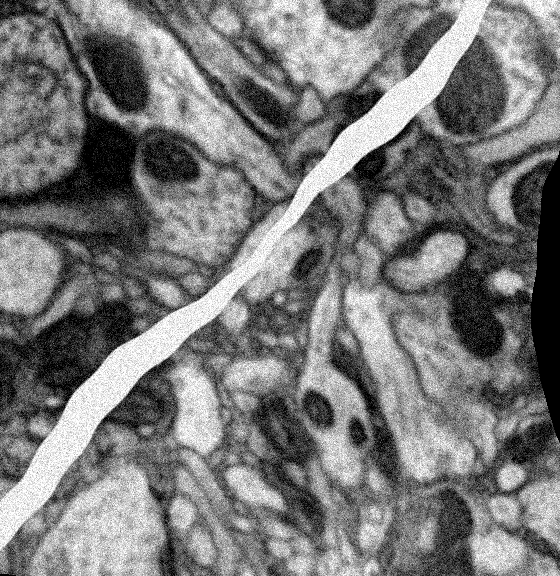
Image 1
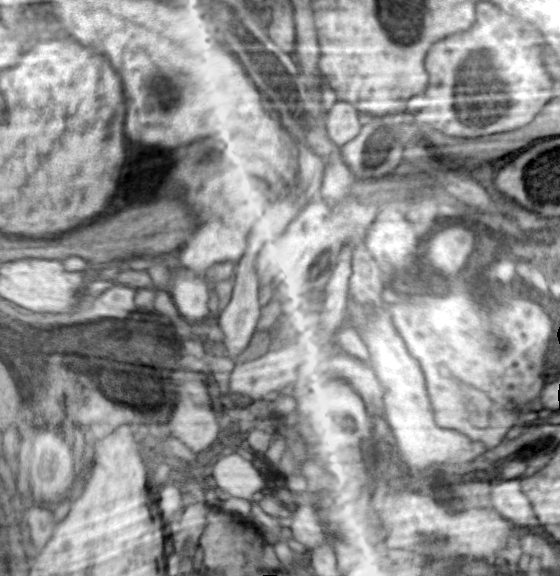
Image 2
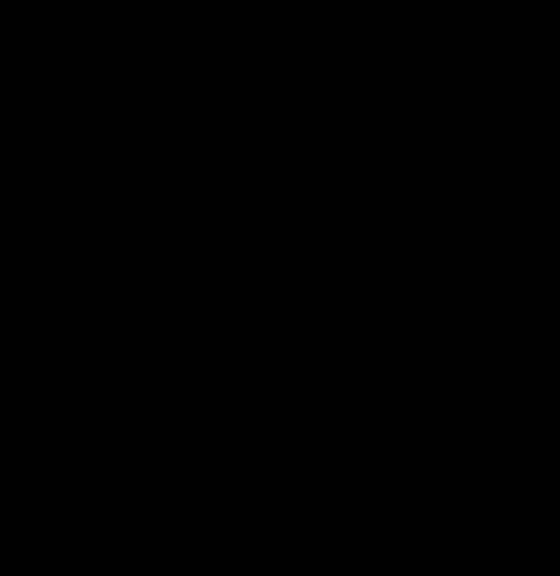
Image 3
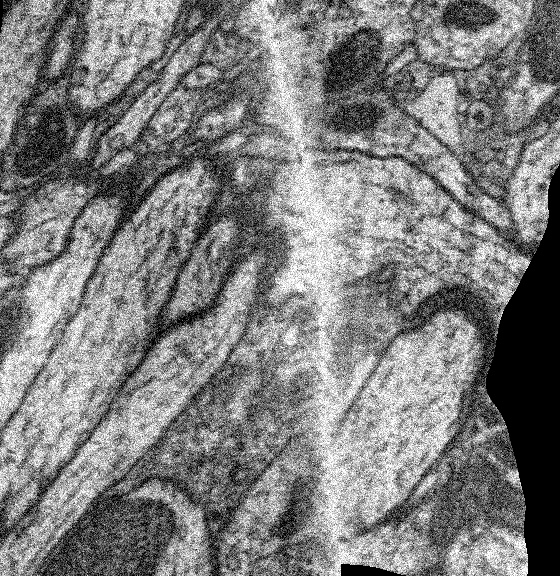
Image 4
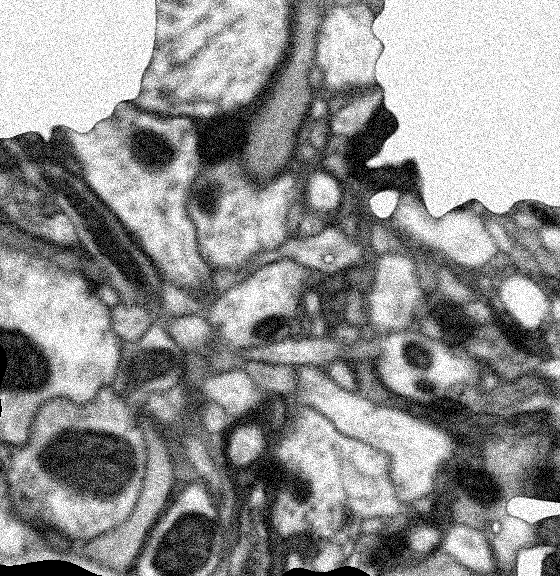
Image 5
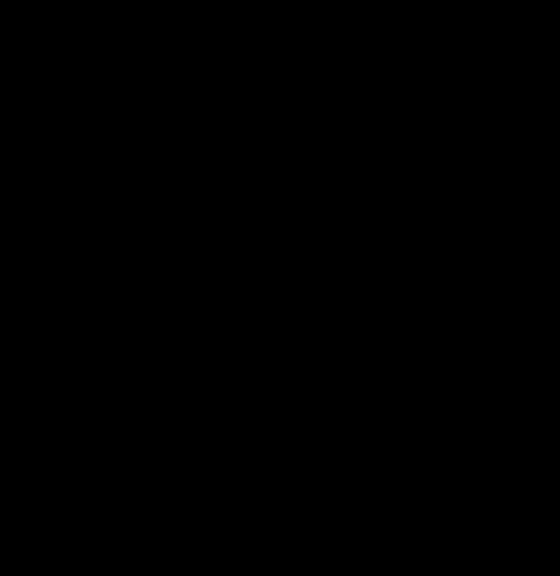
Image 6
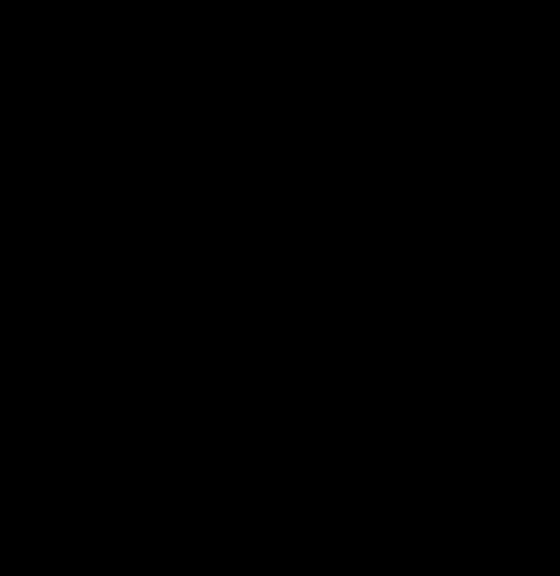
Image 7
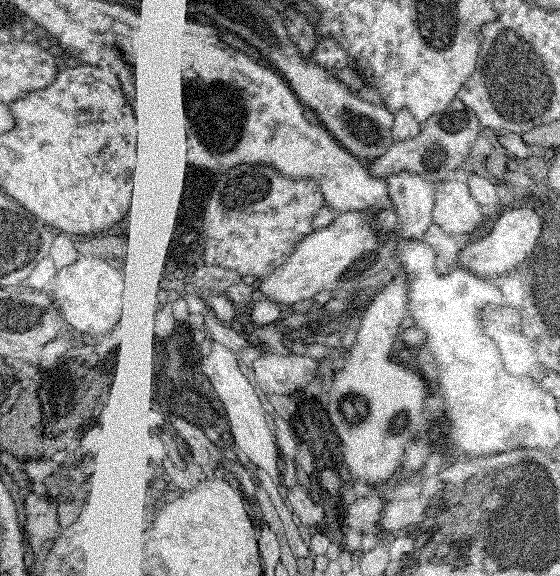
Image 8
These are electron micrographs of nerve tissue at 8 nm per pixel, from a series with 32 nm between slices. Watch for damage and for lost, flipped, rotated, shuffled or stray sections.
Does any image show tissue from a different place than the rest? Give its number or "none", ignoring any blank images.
4

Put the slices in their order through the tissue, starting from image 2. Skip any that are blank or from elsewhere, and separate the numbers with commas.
2, 5, 1, 8

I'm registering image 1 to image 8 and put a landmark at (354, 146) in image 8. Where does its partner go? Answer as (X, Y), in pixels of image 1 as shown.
(267, 128)

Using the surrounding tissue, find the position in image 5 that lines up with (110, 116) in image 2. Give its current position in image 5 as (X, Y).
(174, 103)

